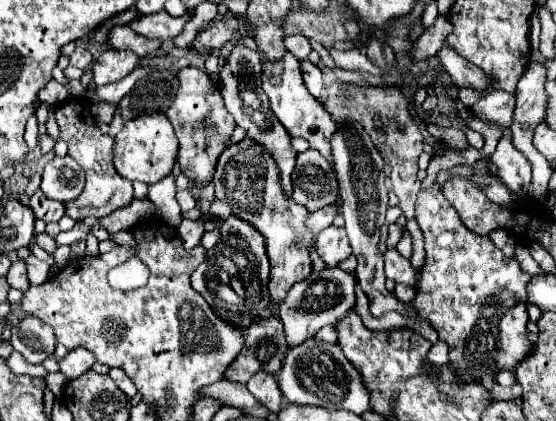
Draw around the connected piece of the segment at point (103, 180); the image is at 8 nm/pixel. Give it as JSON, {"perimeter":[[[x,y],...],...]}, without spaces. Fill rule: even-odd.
{"perimeter":[[[70,99],[56,109],[60,139],[64,139],[68,143],[68,155],[74,157],[86,171],[86,185],[84,185],[82,193],[74,201],[66,203],[66,215],[72,217],[74,221],[82,221],[86,217],[104,217],[104,215],[112,213],[114,209],[128,205],[134,197],[132,189],[130,189],[130,181],[122,179],[114,171],[112,155],[110,155],[110,147],[114,145],[114,139],[110,135],[104,135],[98,129],[94,117],[90,115],[90,111],[86,107],[88,105],[84,101]]]}

